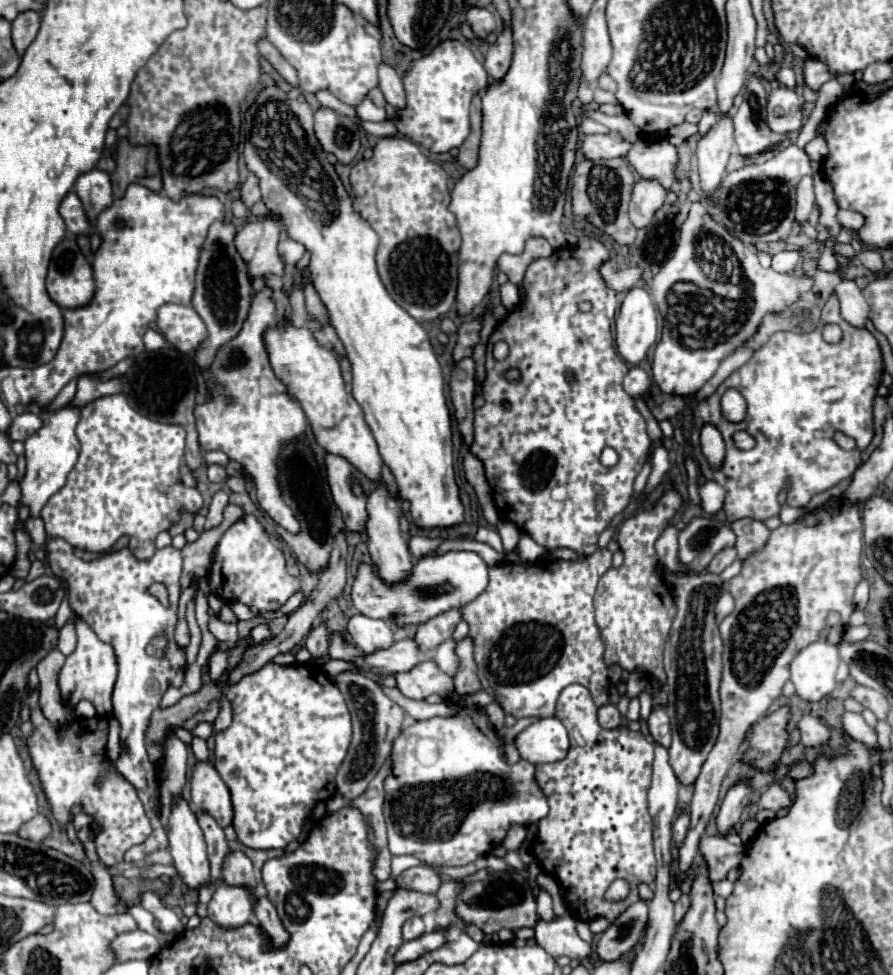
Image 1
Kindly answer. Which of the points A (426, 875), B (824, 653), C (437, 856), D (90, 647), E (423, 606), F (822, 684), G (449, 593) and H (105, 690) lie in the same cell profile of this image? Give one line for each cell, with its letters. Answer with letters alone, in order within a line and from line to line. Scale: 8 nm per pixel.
A
B F
C
D H
E G

